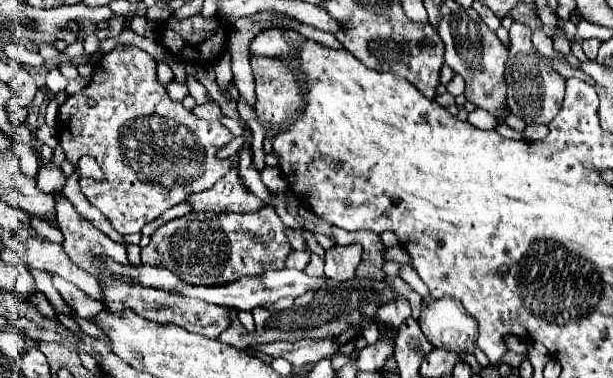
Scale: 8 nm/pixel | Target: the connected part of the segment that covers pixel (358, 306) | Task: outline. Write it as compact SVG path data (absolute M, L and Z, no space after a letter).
M352 278L346 282L330 282L324 288L320 288L316 292L316 298L312 300L312 304L308 304L306 308L286 308L282 312L270 312L268 310L268 332L260 334L260 332L246 332L244 326L240 324L236 312L232 314L232 324L228 330L224 330L218 340L222 344L234 344L240 350L250 350L254 346L260 344L268 344L268 342L294 342L294 340L302 340L302 338L324 338L324 336L338 336L348 332L352 326L362 330L360 318L368 316L370 320L374 320L376 310L380 308L380 304L384 304L386 300L392 300L394 296L404 296L410 300L412 304L412 316L418 320L420 318L420 306L422 306L422 296L418 292L414 292L402 278L388 278L386 282L376 282L376 280L368 280L368 278Z

